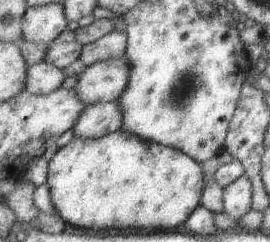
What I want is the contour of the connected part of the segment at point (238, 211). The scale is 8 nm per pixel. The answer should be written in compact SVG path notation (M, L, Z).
M245 174L223 188L224 211L233 219L239 219L252 209L252 182Z

